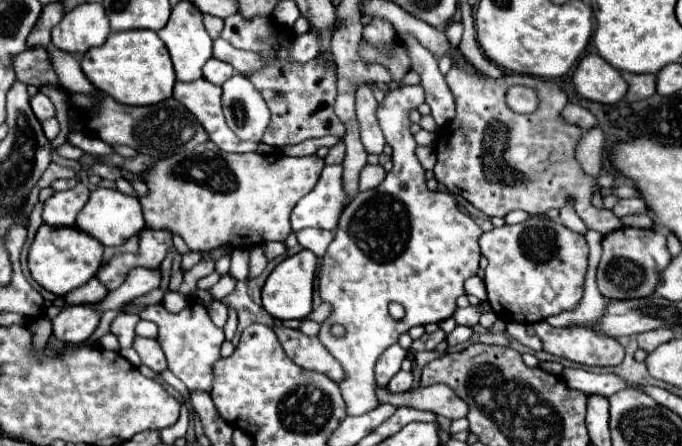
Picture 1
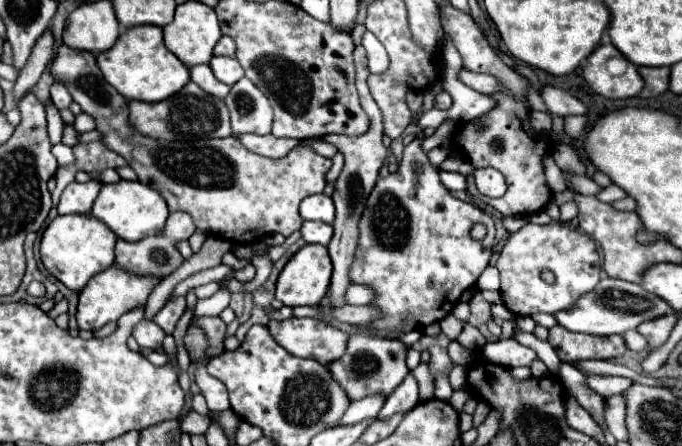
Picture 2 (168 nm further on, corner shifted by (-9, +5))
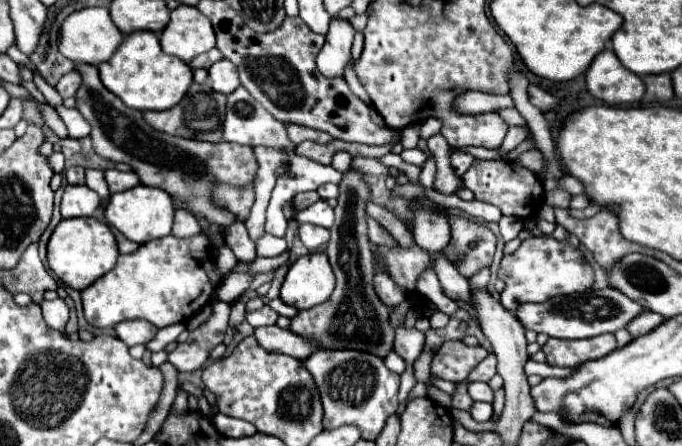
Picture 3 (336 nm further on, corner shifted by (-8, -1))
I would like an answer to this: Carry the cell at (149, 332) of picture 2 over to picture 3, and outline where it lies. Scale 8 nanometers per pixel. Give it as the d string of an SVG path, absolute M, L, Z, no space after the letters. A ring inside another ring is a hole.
M129 320L121 322L121 326L115 326L115 332L127 346L137 346L137 344L145 346L155 338L157 328L145 320Z

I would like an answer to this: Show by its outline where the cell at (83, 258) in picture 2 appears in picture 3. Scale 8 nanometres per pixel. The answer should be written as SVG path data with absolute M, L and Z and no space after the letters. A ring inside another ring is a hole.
M69 218L61 220L47 244L47 262L57 278L75 290L87 288L91 282L107 274L117 262L117 240L111 228L99 218Z

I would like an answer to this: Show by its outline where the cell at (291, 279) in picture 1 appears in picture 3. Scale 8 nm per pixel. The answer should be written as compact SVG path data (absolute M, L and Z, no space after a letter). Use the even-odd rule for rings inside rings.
M323 252L297 258L281 286L281 300L297 310L313 308L325 302L335 288L335 276Z

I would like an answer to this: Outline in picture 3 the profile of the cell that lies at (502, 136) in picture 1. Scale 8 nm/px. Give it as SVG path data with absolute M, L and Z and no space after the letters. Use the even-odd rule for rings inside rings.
M475 160L473 166L465 172L463 184L475 194L475 200L489 202L497 206L503 216L515 216L523 220L535 218L543 204L543 184L533 170L509 160Z

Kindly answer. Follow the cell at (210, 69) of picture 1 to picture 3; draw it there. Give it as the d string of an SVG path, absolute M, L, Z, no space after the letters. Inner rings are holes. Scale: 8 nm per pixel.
M219 60L209 68L209 84L221 94L231 94L241 82L237 68L229 60Z

